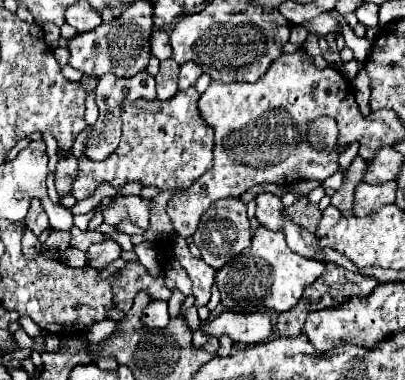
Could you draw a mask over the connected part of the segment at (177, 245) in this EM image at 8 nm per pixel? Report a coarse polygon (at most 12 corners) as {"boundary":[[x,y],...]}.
{"boundary":[[182,235],[172,251],[192,279],[196,307],[210,301],[214,269],[192,257]]}

